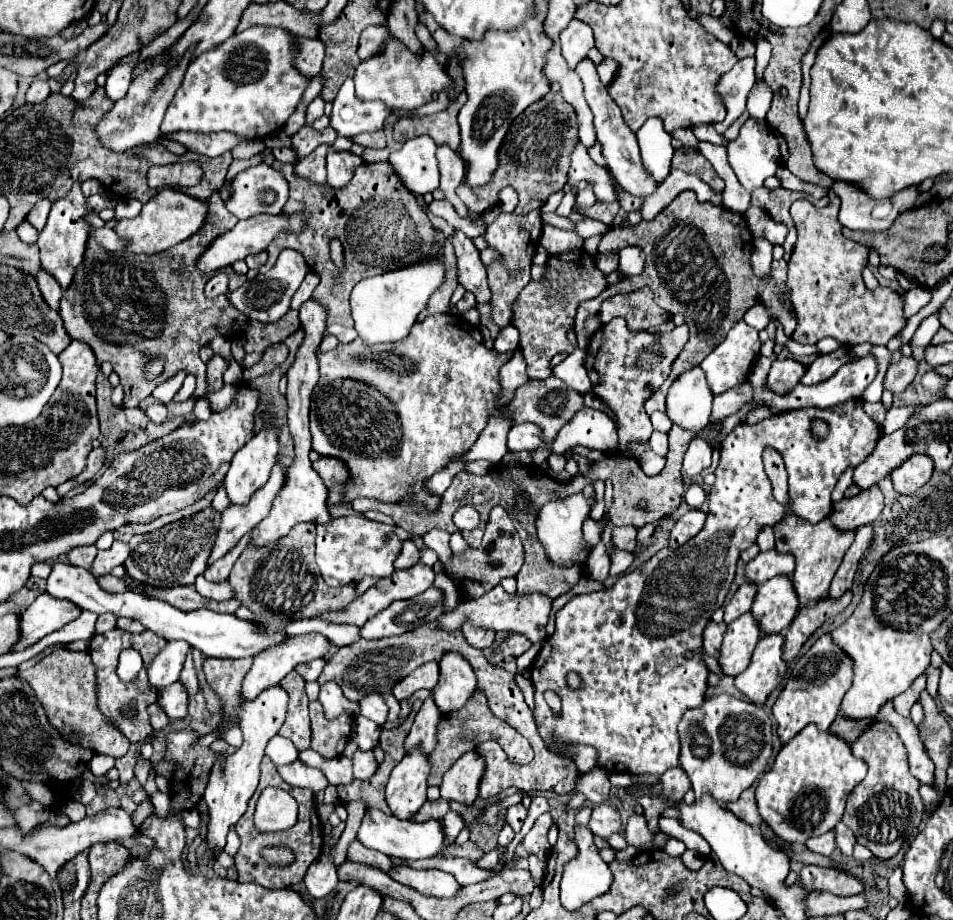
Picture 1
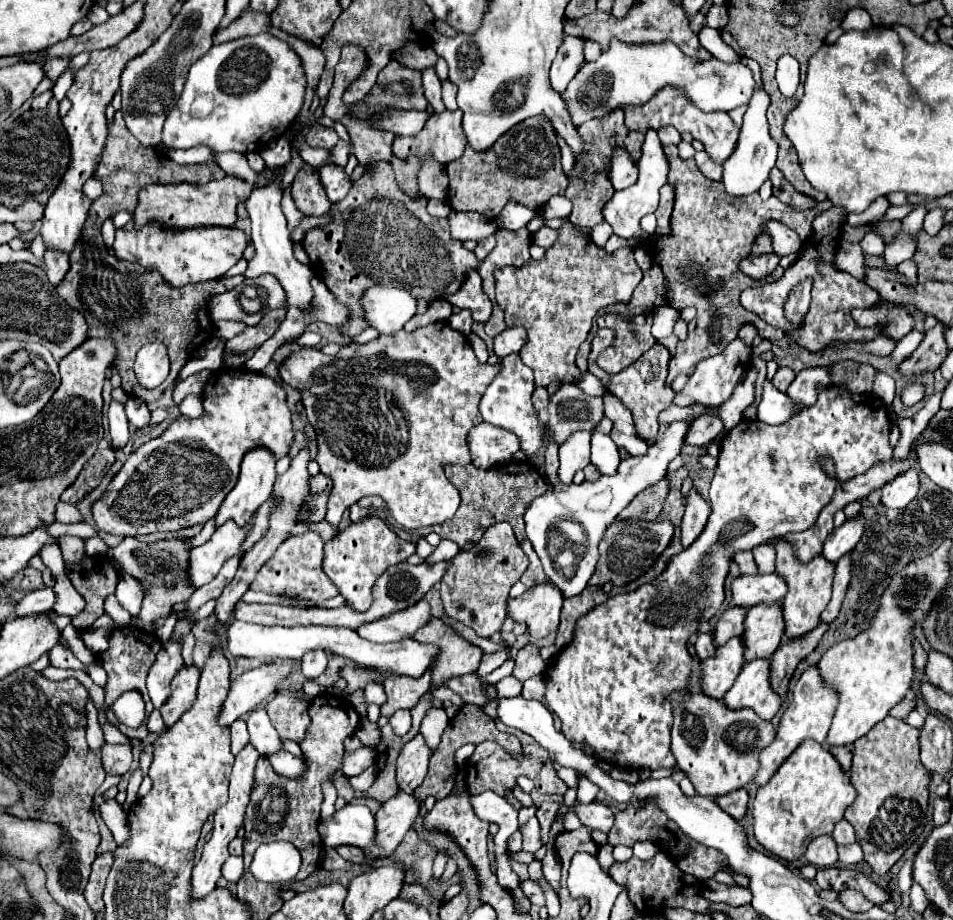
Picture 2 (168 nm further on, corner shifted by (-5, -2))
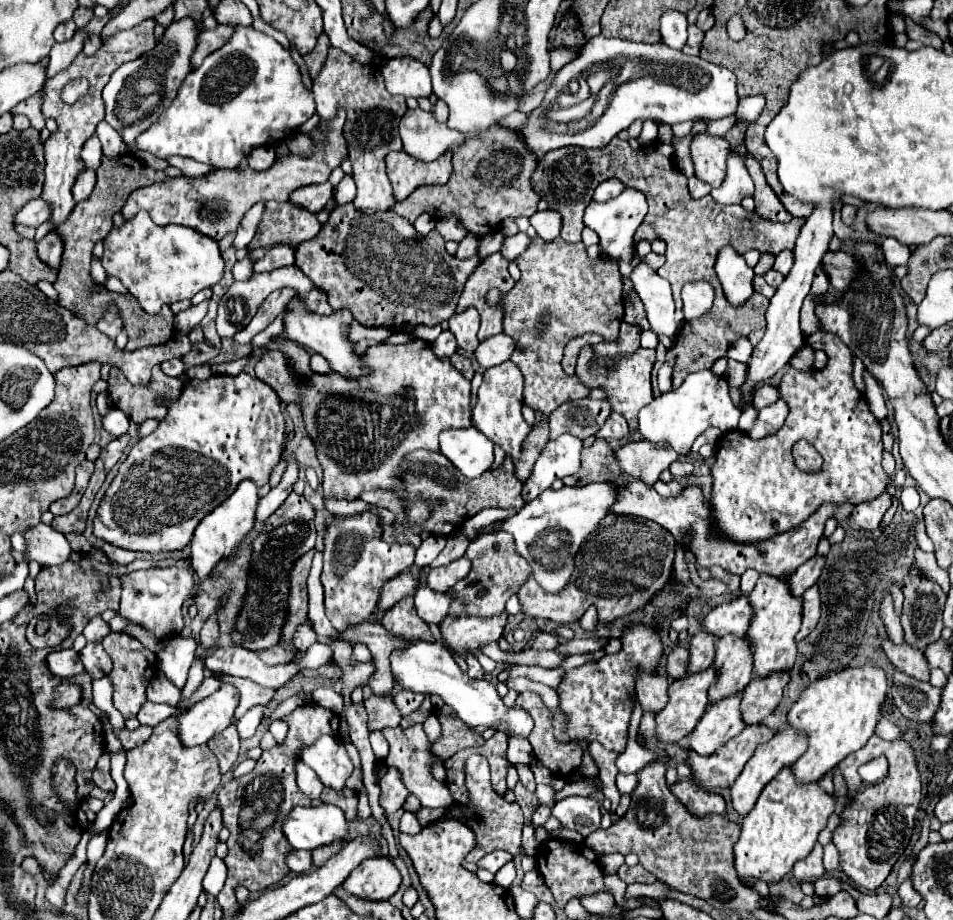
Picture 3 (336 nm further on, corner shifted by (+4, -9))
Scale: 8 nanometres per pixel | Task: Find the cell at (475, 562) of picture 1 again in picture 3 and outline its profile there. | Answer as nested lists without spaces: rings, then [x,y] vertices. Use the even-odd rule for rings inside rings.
[[[506,532],[480,536],[476,542],[470,542],[466,550],[468,560],[472,562],[470,574],[454,586],[454,600],[450,606],[450,616],[458,614],[472,614],[472,616],[498,616],[508,598],[520,590],[520,586],[530,576],[530,564],[516,554],[514,550],[514,538]]]

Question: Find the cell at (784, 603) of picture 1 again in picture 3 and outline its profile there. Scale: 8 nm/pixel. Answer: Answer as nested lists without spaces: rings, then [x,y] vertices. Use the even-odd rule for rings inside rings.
[[[724,636],[716,640],[716,656],[712,666],[718,670],[716,684],[710,686],[708,704],[720,702],[732,694],[744,690],[752,680],[752,650],[746,644],[746,638]]]

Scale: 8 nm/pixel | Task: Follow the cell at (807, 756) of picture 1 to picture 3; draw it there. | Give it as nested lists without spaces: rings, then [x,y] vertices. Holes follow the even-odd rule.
[[[784,768],[766,784],[758,802],[742,822],[742,834],[734,844],[734,868],[744,886],[752,886],[760,878],[768,884],[780,882],[792,866],[806,858],[814,848],[820,830],[834,812],[834,798],[828,796],[818,782],[798,784],[790,768]]]

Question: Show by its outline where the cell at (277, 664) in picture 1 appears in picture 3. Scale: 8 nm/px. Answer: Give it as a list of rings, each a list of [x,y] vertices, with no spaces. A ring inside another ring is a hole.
[[[222,684],[214,694],[178,716],[178,738],[184,746],[206,744],[212,736],[230,726],[240,694],[232,684]]]

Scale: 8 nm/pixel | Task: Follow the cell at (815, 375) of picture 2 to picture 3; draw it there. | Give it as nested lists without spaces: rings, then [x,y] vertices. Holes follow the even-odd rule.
[[[778,400],[766,408],[760,410],[758,414],[758,422],[754,422],[754,426],[746,432],[750,438],[764,438],[764,436],[770,436],[774,432],[778,432],[778,428],[784,424],[788,416],[788,408],[786,408],[786,402]]]

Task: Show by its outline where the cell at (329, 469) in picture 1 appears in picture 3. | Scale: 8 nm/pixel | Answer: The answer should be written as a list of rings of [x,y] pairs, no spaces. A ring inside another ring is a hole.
[[[292,492],[286,502],[266,520],[266,526],[252,542],[248,592],[244,596],[244,606],[238,612],[236,626],[230,634],[236,646],[242,646],[246,650],[264,650],[276,646],[282,640],[282,626],[286,624],[288,614],[290,570],[300,556],[314,548],[314,542],[314,508],[304,496]]]

